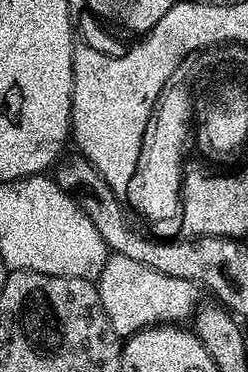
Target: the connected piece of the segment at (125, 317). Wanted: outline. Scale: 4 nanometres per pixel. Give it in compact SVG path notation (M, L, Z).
M108 255L105 266L98 274L97 287L101 306L121 338L132 336L142 328L153 328L156 324L178 325L179 320L190 321L200 303L200 289L193 281L170 277L131 258Z

